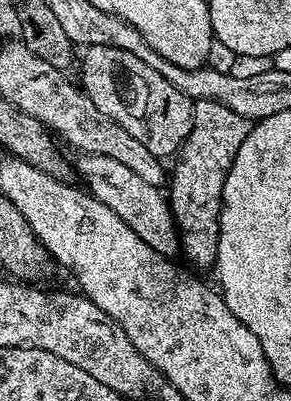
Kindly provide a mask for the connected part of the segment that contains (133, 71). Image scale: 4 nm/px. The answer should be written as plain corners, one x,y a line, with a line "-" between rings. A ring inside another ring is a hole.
90,46
84,52
87,53
83,56
81,87
93,102
93,106
97,106
101,114
113,118
117,126
129,130
129,134
133,134
133,138
137,138
137,142
141,142
145,150
160,158
174,157
182,148
187,135
191,133
192,101
188,100
185,94
181,94
177,86
173,86
165,77
157,74
153,66
141,62
137,54
129,54
129,50
117,50
117,46

